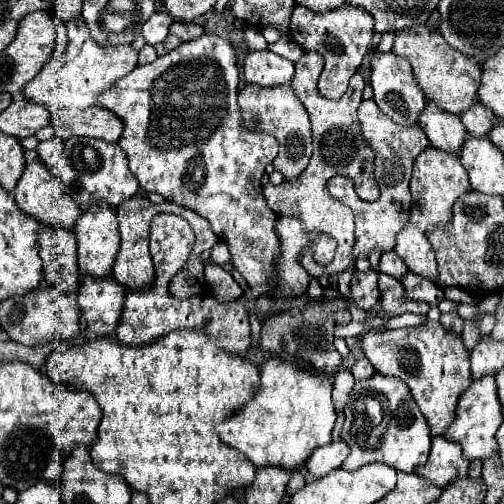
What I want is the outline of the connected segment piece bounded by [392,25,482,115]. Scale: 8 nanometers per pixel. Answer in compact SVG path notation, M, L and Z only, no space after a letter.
M424 25L424 27L412 27L408 31L398 31L392 53L406 57L410 61L414 77L422 87L424 95L436 101L440 109L460 115L472 105L472 101L476 101L476 89L482 75L480 63L474 63L474 59L462 55L460 51L454 51L446 43L446 39L442 39L442 33L438 29L430 29Z

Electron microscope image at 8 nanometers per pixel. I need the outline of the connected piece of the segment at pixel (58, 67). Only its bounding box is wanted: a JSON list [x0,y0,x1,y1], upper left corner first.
[24,15,138,141]

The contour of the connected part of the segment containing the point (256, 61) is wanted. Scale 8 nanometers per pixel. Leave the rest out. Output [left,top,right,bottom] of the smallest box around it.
[242,51,294,87]

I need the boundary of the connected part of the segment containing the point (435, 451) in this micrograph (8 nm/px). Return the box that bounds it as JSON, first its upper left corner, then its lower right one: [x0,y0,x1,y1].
[414,435,468,487]

